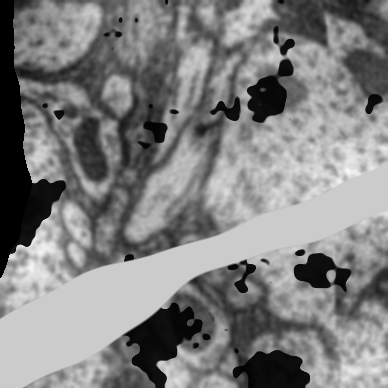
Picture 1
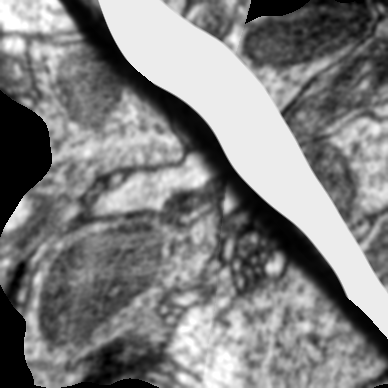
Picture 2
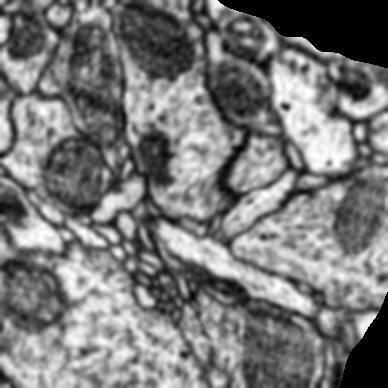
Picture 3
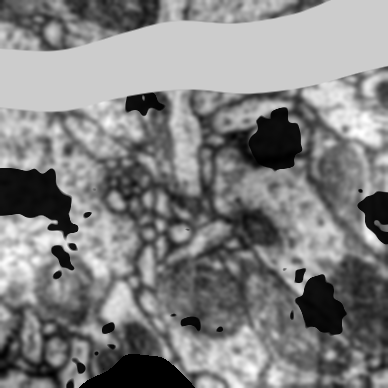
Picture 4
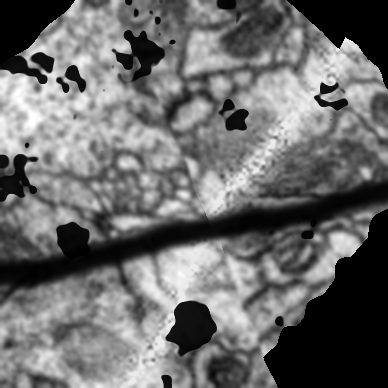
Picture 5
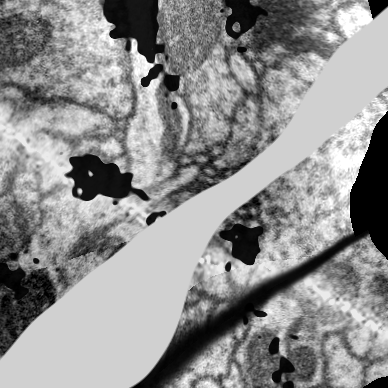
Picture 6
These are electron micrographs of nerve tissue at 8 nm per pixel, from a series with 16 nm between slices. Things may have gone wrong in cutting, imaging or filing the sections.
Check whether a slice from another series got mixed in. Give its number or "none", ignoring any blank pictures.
1

